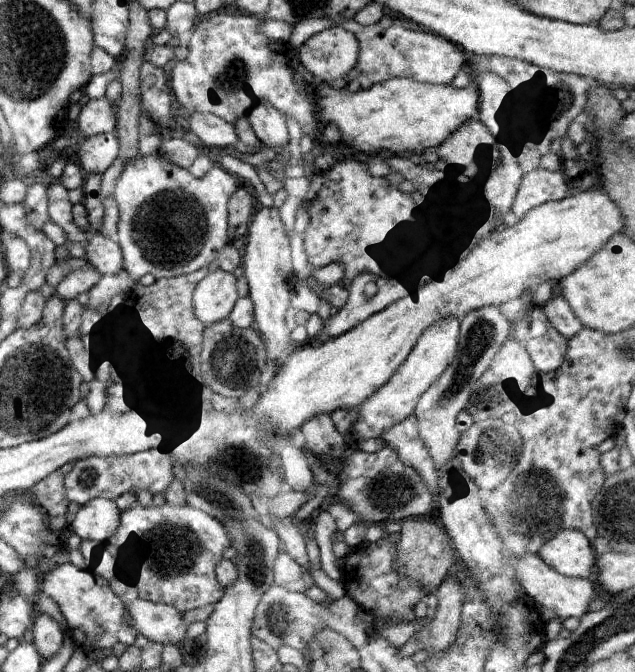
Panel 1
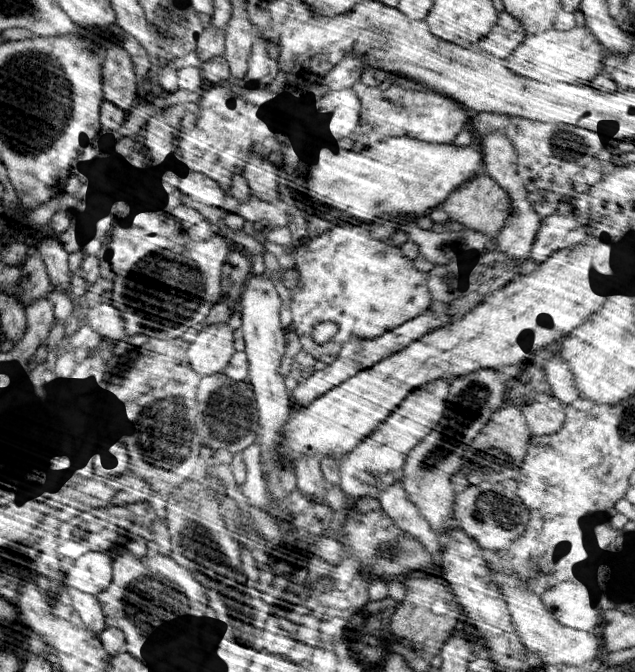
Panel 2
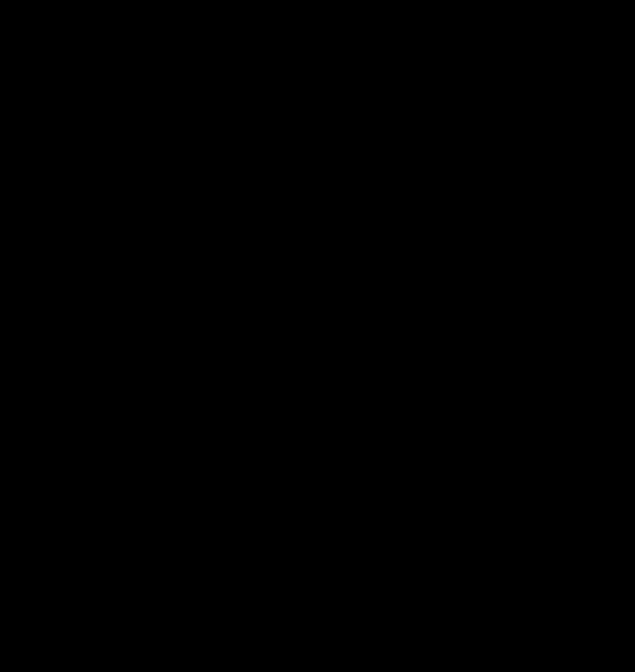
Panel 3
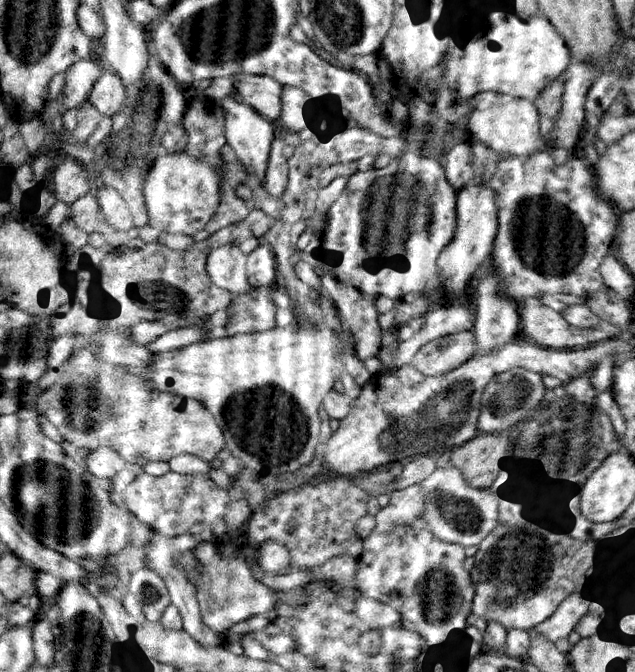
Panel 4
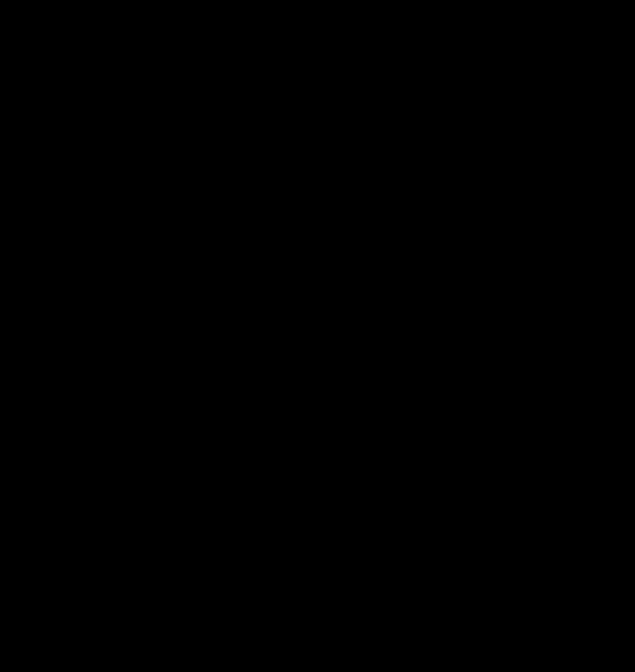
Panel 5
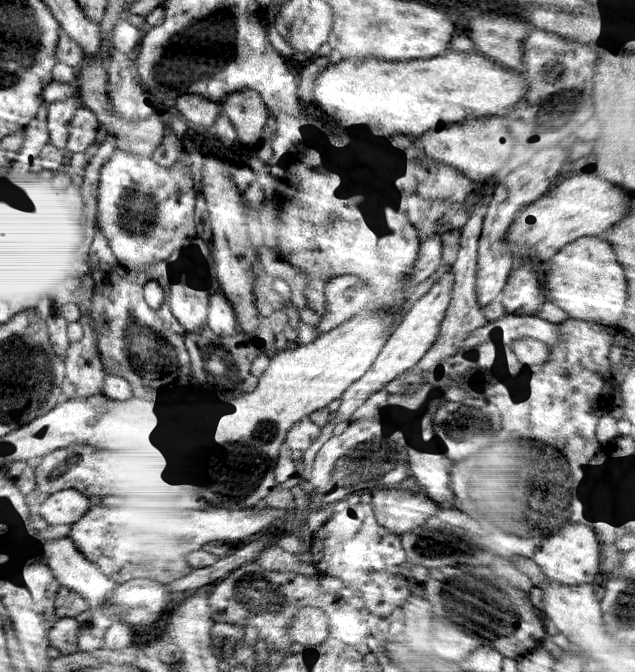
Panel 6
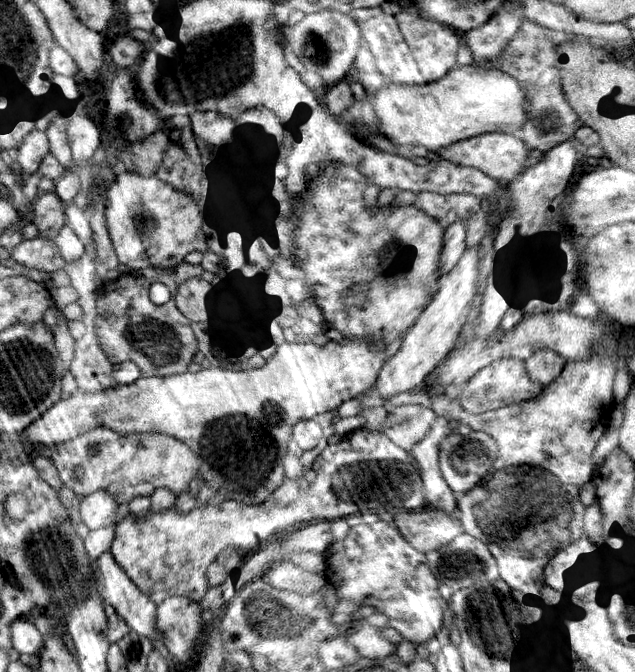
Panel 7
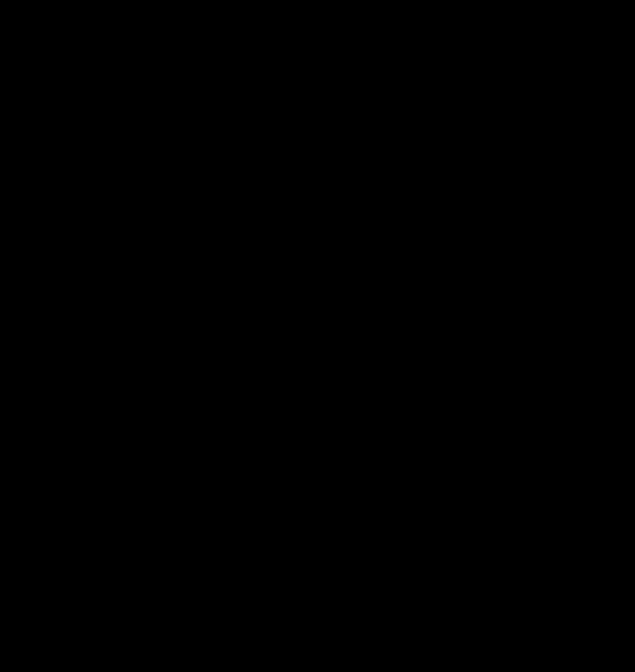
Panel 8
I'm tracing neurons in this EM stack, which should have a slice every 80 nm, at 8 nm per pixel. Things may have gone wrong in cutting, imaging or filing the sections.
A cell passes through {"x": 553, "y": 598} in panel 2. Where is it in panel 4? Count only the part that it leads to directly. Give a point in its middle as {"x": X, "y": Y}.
{"x": 610, "y": 490}

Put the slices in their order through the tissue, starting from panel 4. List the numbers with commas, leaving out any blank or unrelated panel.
4, 7, 6, 1, 2

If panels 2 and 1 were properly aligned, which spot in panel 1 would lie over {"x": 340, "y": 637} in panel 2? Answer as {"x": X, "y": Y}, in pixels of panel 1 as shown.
{"x": 343, "y": 575}

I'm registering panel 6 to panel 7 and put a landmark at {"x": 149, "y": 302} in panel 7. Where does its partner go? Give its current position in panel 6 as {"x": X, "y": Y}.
{"x": 143, "y": 305}

